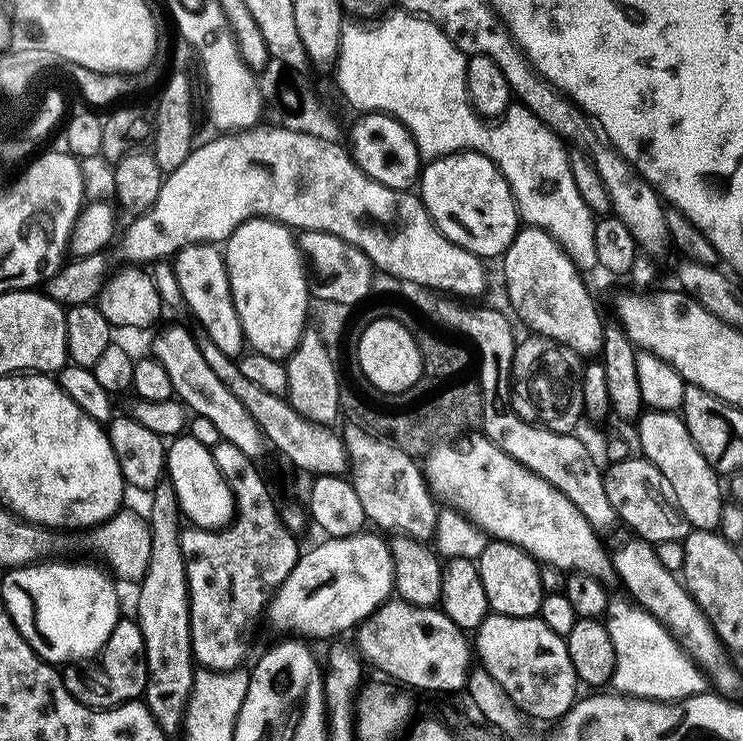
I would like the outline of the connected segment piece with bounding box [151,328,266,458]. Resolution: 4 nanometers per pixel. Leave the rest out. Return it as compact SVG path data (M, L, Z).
M168 328L165 332L157 334L156 341L152 344L151 355L162 366L166 366L166 374L170 374L173 393L195 415L205 416L214 422L221 440L228 440L234 446L238 446L238 450L242 450L242 454L260 458L264 448L266 449L262 430L258 428L254 418L250 418L250 414L246 414L246 406L242 406L242 402L238 402L238 398L234 398L234 394L230 394L230 390L226 390L226 386L218 378L218 374L214 374L214 370L210 370L210 366L206 366L206 358L202 358L198 340L195 340L184 328Z

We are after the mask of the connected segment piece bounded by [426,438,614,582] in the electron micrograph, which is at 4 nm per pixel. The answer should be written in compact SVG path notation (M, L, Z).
M479 439L473 444L466 445L465 448L443 448L443 446L434 448L426 460L427 479L435 487L437 484L446 495L453 496L457 500L455 503L489 537L504 540L507 544L519 544L522 551L527 552L541 565L553 564L572 572L586 572L605 582L611 581L610 578L613 579L614 576L612 557L607 551L604 553L604 544L596 537L599 536L597 529L593 528L592 523L581 514L578 506L574 506L574 502L566 498L566 494L562 494L557 488L538 478L514 458L510 458L510 454L506 454L491 440Z

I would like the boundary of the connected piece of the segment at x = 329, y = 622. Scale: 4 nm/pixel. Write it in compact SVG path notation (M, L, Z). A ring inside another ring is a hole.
M361 530L356 533L355 536L337 536L335 538L324 538L321 539L321 544L317 548L312 548L308 553L301 555L296 561L294 570L290 570L290 574L286 578L286 582L282 582L282 586L276 590L275 596L272 597L270 601L270 613L272 612L272 620L280 628L289 628L289 633L301 634L303 637L312 638L308 636L328 636L327 638L336 638L344 632L347 628L355 629L357 626L364 623L385 600L389 599L394 592L394 582L395 582L395 564L392 561L392 552L389 548L389 541L387 539L383 540L380 535L375 531L368 532L369 530Z

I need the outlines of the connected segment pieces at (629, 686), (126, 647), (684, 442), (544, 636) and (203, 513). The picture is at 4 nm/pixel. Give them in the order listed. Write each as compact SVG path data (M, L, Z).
M609 599L606 623L616 651L616 672L610 681L617 693L638 701L679 702L709 691L709 677L663 624L631 599Z
M122 618L114 626L110 638L91 662L81 666L73 662L63 669L62 679L66 690L88 708L103 710L117 708L130 700L140 700L145 695L148 666L142 630L135 619Z
M648 410L639 417L638 448L643 459L648 460L666 477L670 487L674 489L674 498L678 498L678 506L688 519L689 525L696 530L719 529L722 510L726 503L726 492L720 489L721 477L702 458L702 450L694 446L690 438L690 430L684 424L683 415L676 412L659 412Z
M489 614L480 623L480 627L475 629L474 636L476 636L474 650L477 655L480 654L481 662L479 663L482 668L490 674L490 678L494 678L494 682L498 682L498 686L502 686L502 690L506 690L506 694L510 694L510 698L514 698L517 706L533 721L559 721L577 702L578 681L574 674L574 662L570 662L568 641L565 637L554 634L554 630L550 630L550 626L546 626L546 622L542 622L539 615L498 616Z
M181 434L166 448L166 476L176 491L181 513L197 528L227 528L236 515L236 499L232 497L226 478L218 470L212 450L189 434Z

